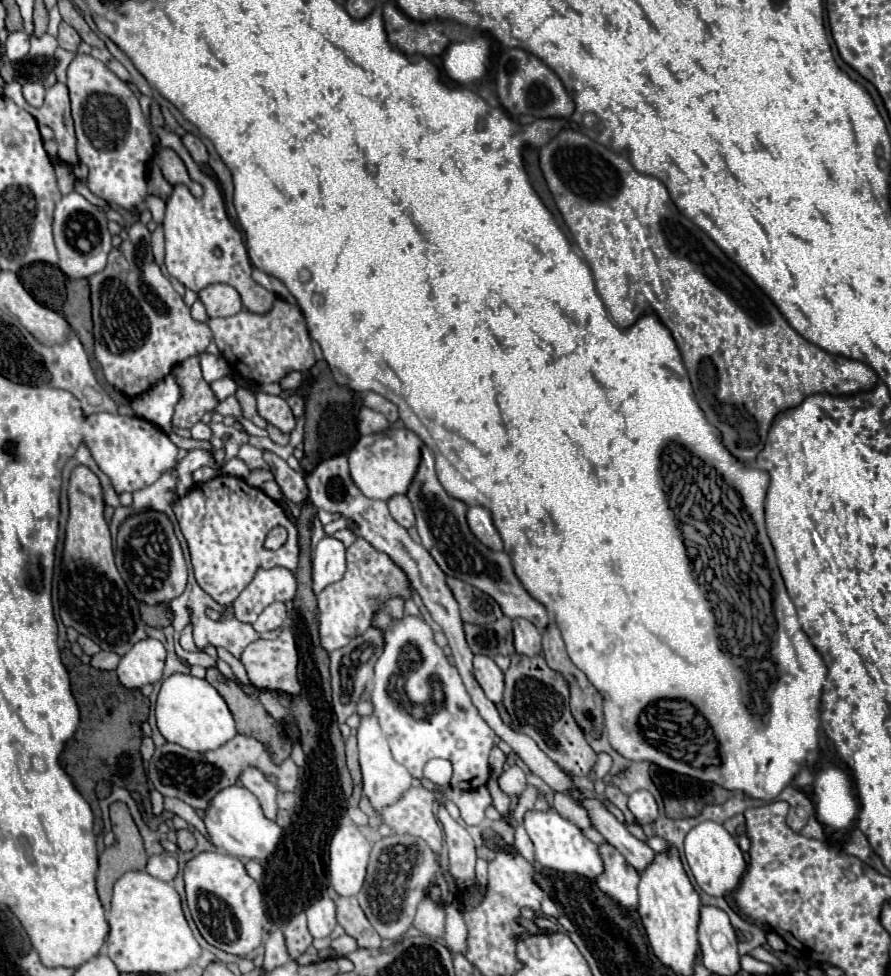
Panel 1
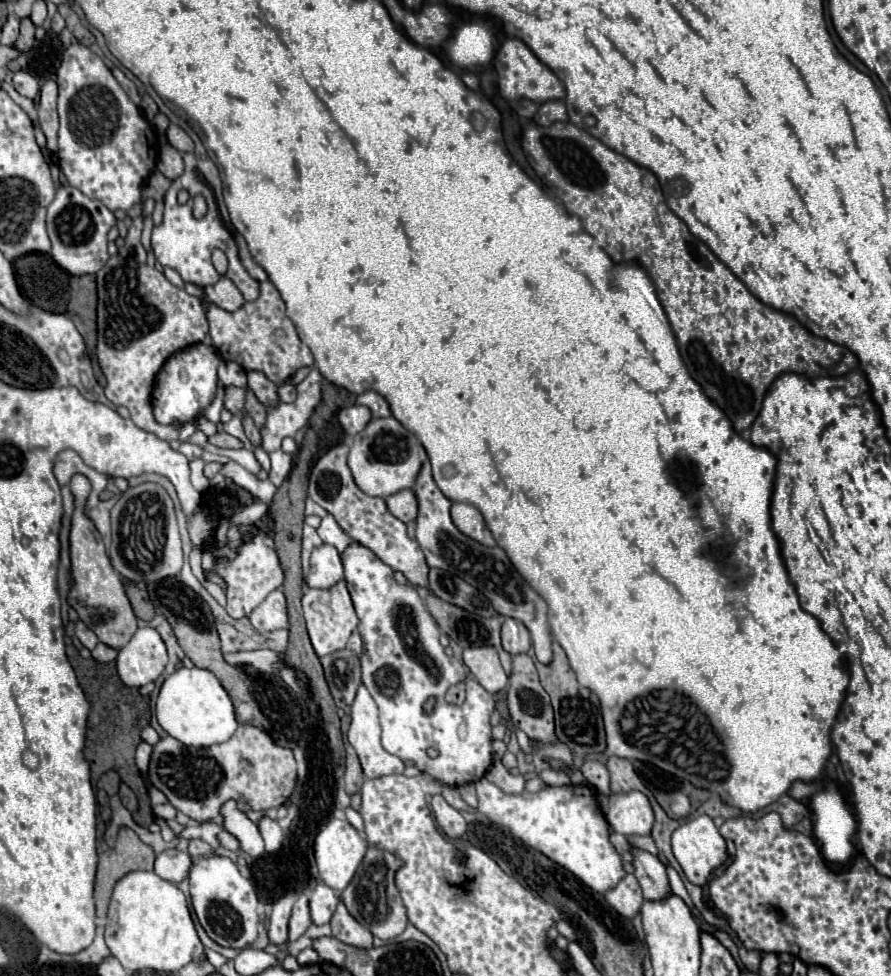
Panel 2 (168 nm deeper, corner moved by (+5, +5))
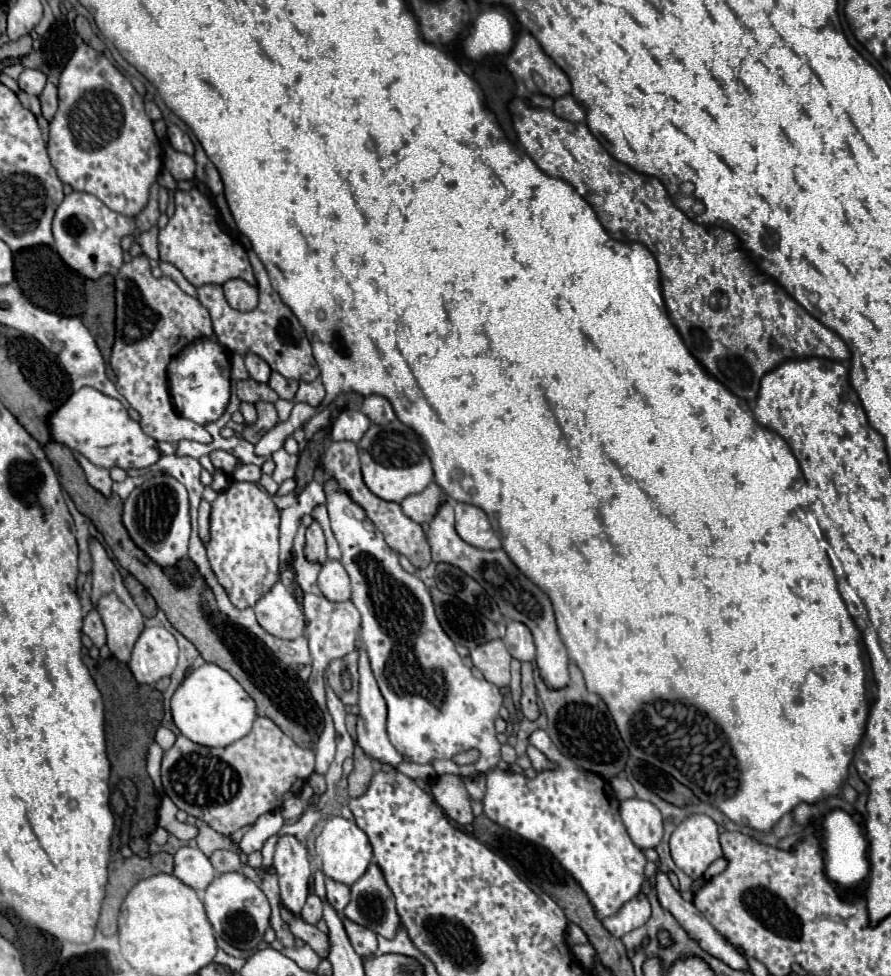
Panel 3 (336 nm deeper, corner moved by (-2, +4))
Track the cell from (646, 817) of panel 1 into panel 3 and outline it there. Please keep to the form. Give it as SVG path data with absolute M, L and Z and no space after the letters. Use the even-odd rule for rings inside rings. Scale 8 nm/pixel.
M631 798L621 802L621 818L629 838L641 850L655 848L663 838L663 820L655 804Z

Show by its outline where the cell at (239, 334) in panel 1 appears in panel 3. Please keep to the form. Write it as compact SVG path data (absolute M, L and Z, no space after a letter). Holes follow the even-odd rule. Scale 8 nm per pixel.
M249 250L249 260L251 260L251 266L253 266L253 272L255 272L255 278L257 278L257 286L259 286L259 306L255 310L251 310L251 312L233 310L225 302L221 286L205 284L205 286L199 288L197 298L211 314L213 330L215 330L215 336L217 336L219 344L223 348L227 348L231 352L239 352L239 354L255 352L257 356L261 356L271 366L271 370L283 374L285 378L313 382L319 376L319 368L317 368L317 362L311 354L311 344L305 336L303 326L299 324L295 314L281 302L279 294L271 288L267 270L253 250Z

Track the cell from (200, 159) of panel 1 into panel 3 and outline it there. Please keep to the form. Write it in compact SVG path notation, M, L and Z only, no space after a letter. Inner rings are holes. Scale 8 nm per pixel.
M171 124L171 126L167 128L167 138L169 138L169 142L171 142L171 146L173 146L175 150L193 156L193 152L195 152L193 142L191 142L191 138L189 138L189 136L179 128L179 126Z

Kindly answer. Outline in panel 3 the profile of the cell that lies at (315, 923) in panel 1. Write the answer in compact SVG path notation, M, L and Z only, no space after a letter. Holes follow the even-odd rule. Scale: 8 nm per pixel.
M327 878L325 884L327 884L327 900L341 914L349 902L349 886L345 886L341 882L333 882L331 878Z

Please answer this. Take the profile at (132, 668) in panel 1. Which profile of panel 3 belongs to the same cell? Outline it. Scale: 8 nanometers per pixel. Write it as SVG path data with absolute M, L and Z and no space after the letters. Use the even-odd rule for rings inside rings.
M161 626L145 628L135 642L129 668L139 684L155 684L177 666L177 640Z

